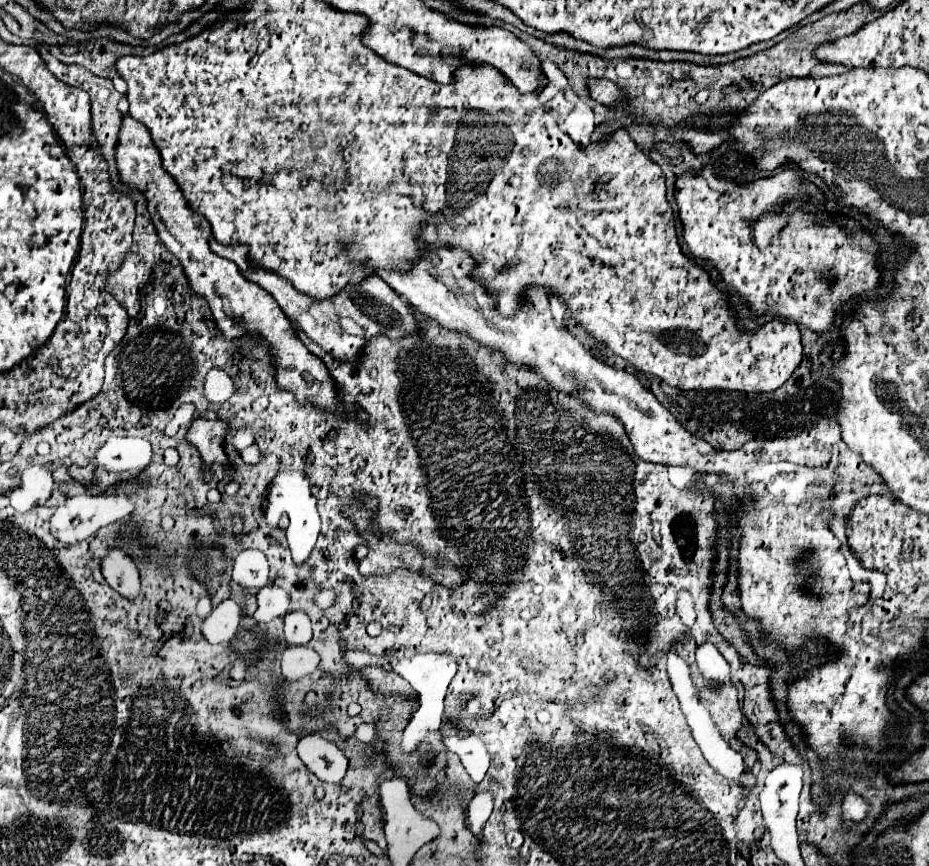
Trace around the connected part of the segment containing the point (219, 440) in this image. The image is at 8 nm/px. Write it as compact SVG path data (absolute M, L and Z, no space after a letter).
M196 419L188 429L186 439L200 451L204 467L210 467L214 461L228 461L228 457L224 455L226 429L228 425L220 419Z

